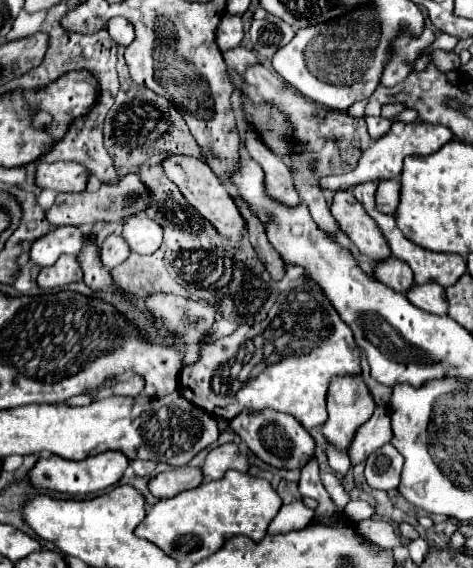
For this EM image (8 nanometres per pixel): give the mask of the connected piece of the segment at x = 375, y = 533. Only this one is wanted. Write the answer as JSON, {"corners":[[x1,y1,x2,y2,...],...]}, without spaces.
{"corners":[[363,520,357,524,358,532,368,540,384,549,393,549,399,545,399,536,393,531,393,526,383,520]]}

